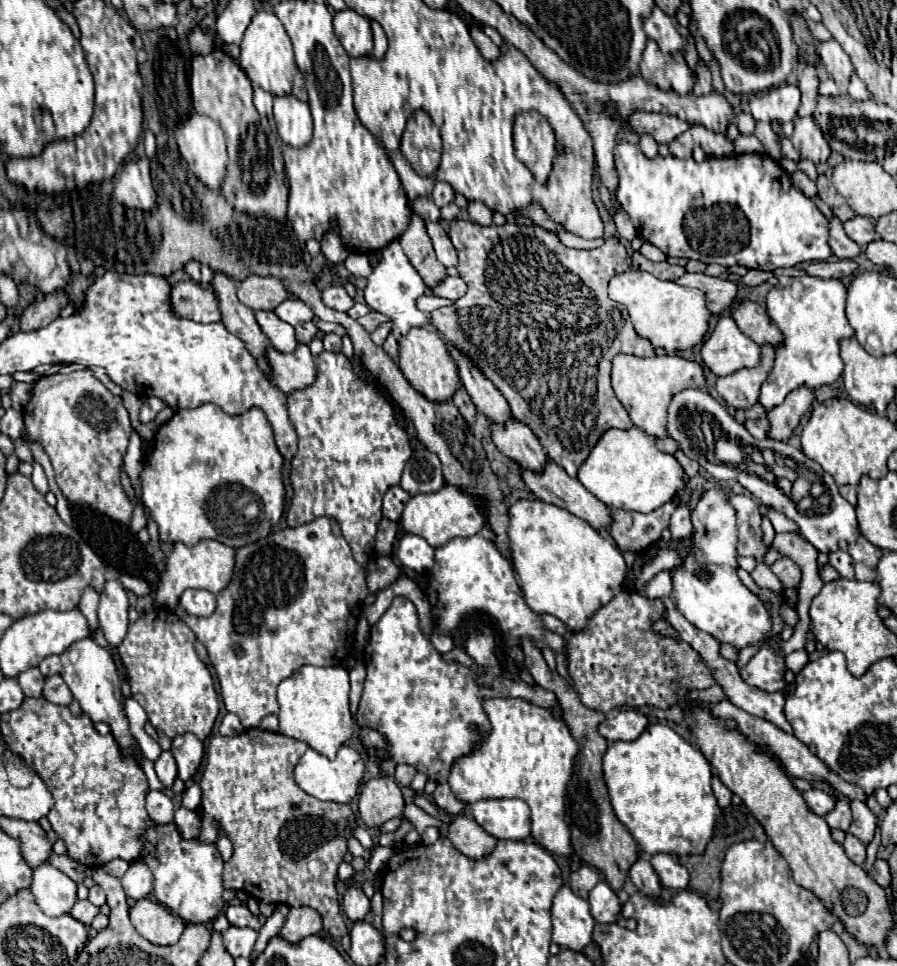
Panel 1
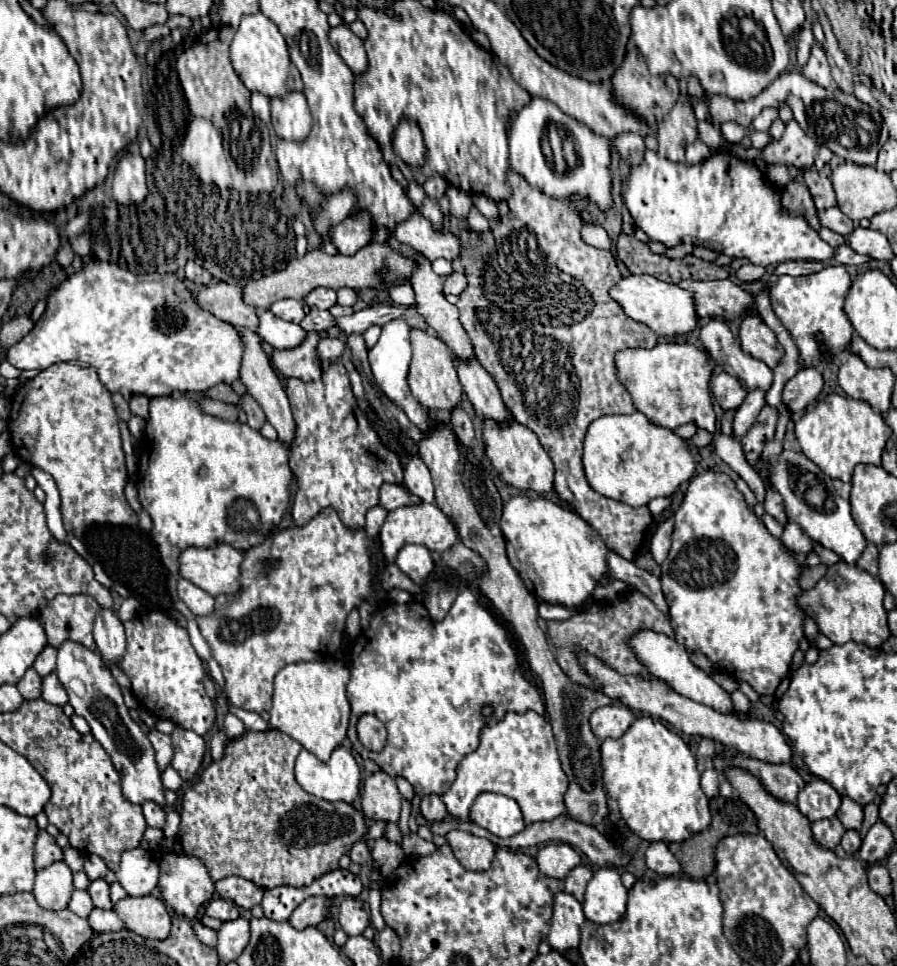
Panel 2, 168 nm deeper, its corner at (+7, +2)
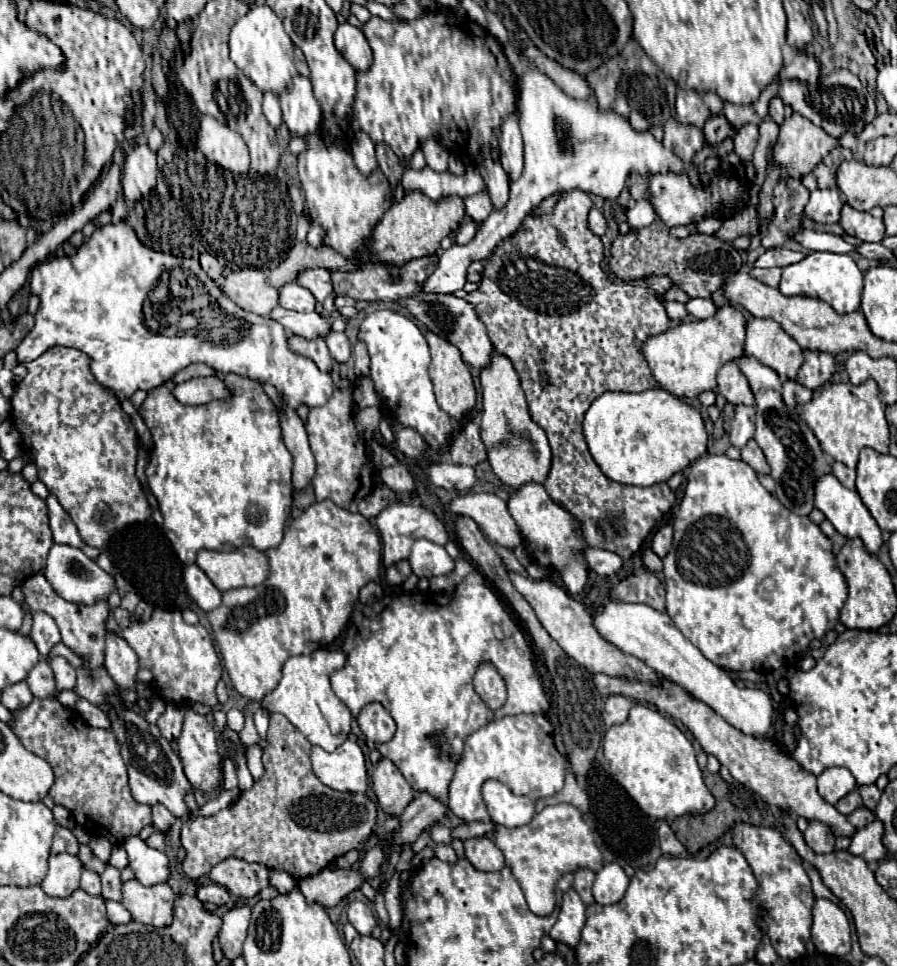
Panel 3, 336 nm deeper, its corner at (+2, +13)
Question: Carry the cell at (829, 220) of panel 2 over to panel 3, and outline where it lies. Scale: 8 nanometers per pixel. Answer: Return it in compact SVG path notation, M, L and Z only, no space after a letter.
M838 188L814 190L810 192L810 200L804 206L804 214L818 224L834 224L840 220L840 208L842 200Z

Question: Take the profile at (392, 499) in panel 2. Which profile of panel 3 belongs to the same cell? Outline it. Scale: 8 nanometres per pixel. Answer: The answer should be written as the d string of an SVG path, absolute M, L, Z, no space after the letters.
M396 462L394 466L382 468L380 476L384 480L384 484L396 492L410 492L414 490L414 478L408 470L408 466L404 462Z

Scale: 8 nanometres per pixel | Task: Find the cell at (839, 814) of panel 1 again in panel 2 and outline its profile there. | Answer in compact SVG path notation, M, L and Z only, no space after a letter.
M837 817L821 819L821 821L813 823L811 827L813 827L815 841L821 843L823 847L827 847L827 849L833 849L835 845L839 845L839 841L845 833L845 827L841 827L841 821Z

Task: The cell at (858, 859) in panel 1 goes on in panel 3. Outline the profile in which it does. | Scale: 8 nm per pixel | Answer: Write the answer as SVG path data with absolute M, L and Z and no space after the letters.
M858 808L858 810L854 810L850 816L848 816L848 820L856 826L856 828L864 828L864 826L868 826L870 822L874 822L876 820L876 816L874 816L874 812L872 810L868 810L868 808Z

